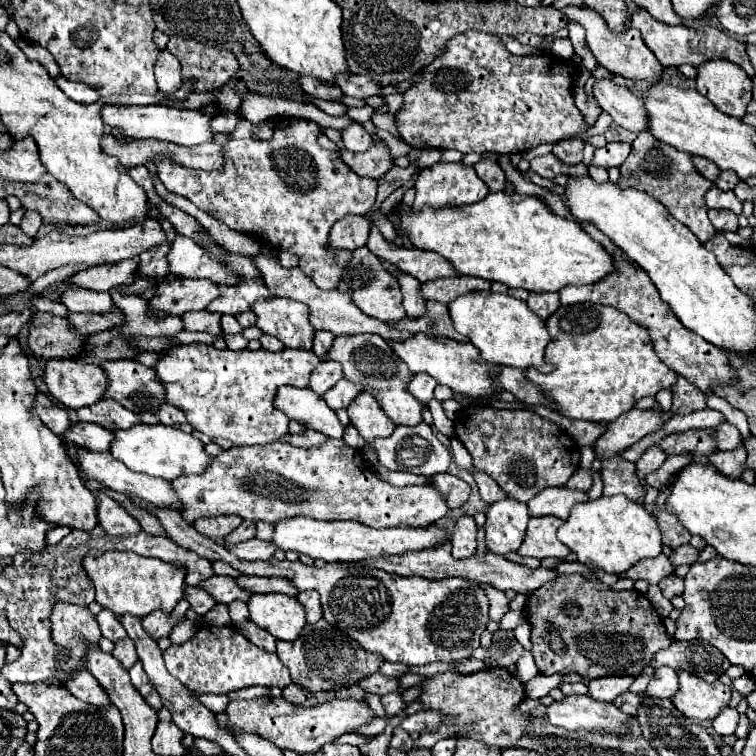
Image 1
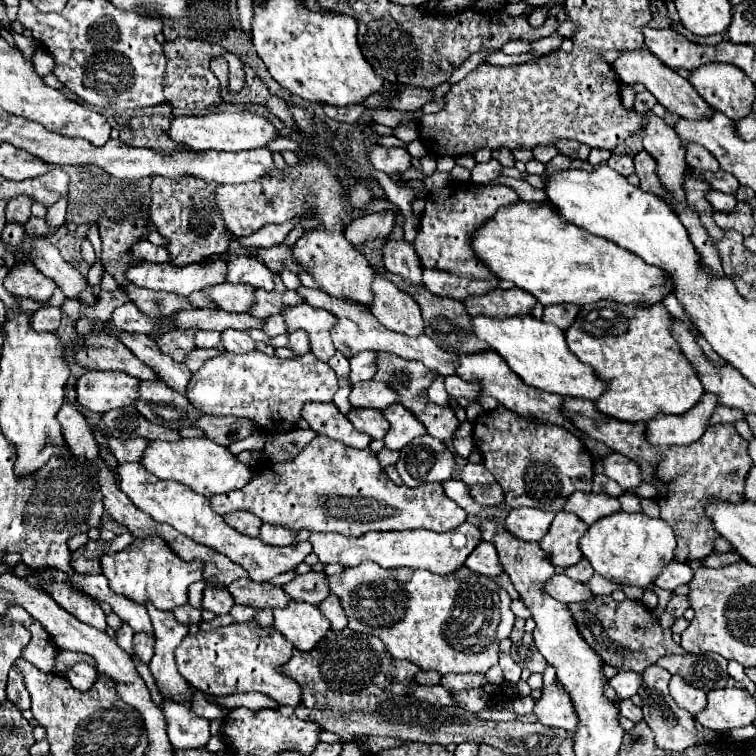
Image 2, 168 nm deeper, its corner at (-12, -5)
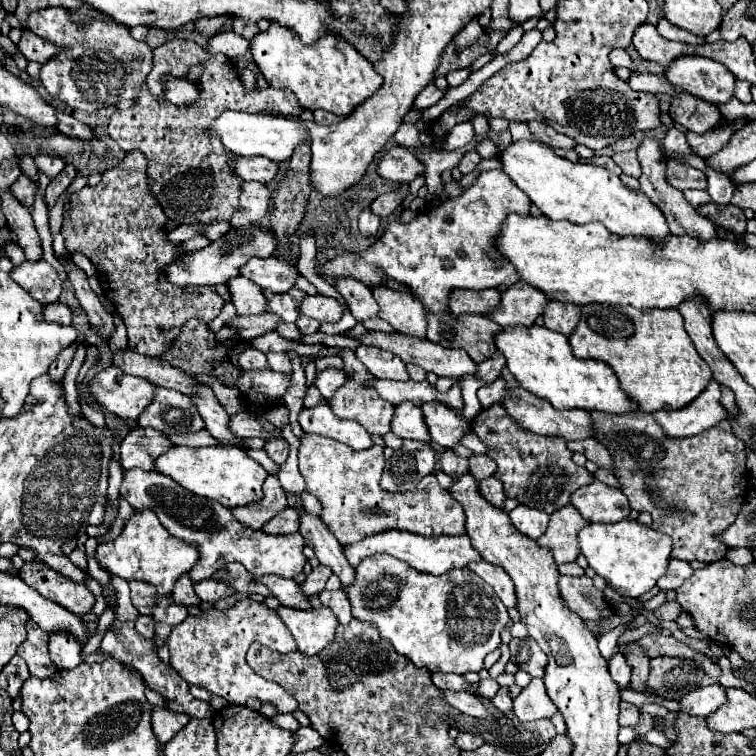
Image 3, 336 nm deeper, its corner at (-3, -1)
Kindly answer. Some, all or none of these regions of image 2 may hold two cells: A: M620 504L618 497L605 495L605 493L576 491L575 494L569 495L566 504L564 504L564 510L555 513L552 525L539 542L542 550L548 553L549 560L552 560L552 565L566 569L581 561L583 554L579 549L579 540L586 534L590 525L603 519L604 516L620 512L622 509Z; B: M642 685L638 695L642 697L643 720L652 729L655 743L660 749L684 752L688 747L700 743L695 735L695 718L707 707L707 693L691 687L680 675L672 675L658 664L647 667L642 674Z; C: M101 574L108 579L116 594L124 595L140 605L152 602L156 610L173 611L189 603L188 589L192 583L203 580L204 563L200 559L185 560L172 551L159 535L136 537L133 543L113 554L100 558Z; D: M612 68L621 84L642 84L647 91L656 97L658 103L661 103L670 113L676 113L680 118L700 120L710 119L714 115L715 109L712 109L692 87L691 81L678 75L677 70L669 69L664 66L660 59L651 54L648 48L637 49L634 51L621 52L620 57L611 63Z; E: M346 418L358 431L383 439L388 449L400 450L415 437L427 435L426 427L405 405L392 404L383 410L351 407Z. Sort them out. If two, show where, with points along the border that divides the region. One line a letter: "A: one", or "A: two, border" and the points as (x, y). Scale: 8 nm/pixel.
A: two, border (564, 510), (574, 512), (589, 525)
B: two, border (673, 676), (668, 682), (669, 694), (679, 706), (694, 718)
C: one
D: one
E: two, border (383, 410), (383, 416), (388, 422), (388, 429), (383, 436), (384, 439)

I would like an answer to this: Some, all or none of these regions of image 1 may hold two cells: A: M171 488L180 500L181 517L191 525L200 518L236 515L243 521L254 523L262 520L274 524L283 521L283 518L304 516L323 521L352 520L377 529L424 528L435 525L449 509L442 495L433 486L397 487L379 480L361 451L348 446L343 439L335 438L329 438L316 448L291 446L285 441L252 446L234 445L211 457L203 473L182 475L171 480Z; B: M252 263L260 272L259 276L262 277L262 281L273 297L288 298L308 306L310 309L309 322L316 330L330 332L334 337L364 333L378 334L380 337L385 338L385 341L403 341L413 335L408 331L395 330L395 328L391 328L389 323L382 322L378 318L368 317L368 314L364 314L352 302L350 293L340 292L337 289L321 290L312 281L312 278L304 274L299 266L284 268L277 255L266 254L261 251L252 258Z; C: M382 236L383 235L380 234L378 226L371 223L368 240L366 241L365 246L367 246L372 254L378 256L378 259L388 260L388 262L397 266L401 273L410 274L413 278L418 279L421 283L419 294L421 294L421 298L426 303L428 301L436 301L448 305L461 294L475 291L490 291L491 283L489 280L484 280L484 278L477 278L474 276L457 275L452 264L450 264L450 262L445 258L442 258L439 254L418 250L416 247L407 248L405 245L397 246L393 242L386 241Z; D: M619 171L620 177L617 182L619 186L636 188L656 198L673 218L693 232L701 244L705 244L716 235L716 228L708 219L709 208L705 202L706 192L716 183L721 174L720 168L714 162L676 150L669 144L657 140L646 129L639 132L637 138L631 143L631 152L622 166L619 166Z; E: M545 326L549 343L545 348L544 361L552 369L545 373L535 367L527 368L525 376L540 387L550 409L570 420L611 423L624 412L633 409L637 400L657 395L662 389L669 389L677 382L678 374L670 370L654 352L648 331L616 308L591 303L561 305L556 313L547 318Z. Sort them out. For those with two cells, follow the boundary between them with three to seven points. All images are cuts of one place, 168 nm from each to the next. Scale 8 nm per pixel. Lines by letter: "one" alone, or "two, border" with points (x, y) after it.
A: one
B: one
C: two, border (456, 275), (435, 277), (421, 283)
D: two, border (692, 157), (695, 169), (714, 183)
E: one

